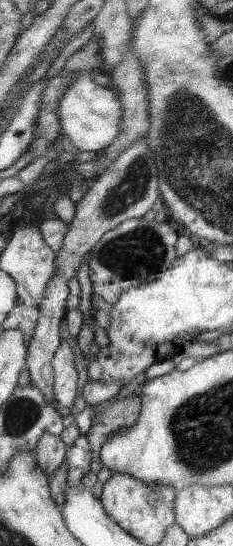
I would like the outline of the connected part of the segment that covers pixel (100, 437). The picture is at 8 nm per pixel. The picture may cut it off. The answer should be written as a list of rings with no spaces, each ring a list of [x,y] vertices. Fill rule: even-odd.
[[[137,393],[124,399],[117,399],[115,396],[107,401],[96,403],[93,409],[99,411],[99,416],[96,420],[93,417],[85,436],[89,440],[88,444],[92,452],[90,470],[97,474],[104,467],[101,461],[102,445],[111,435],[132,427],[138,421],[142,411],[142,399]]]

